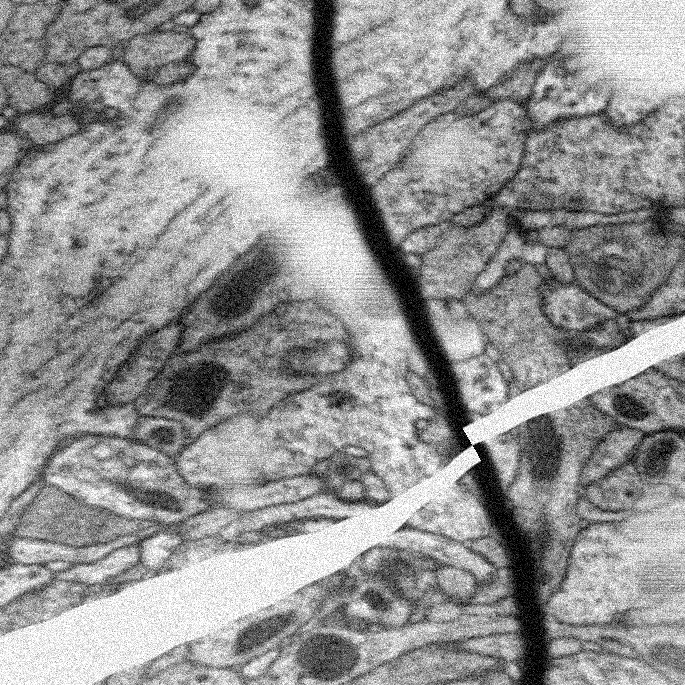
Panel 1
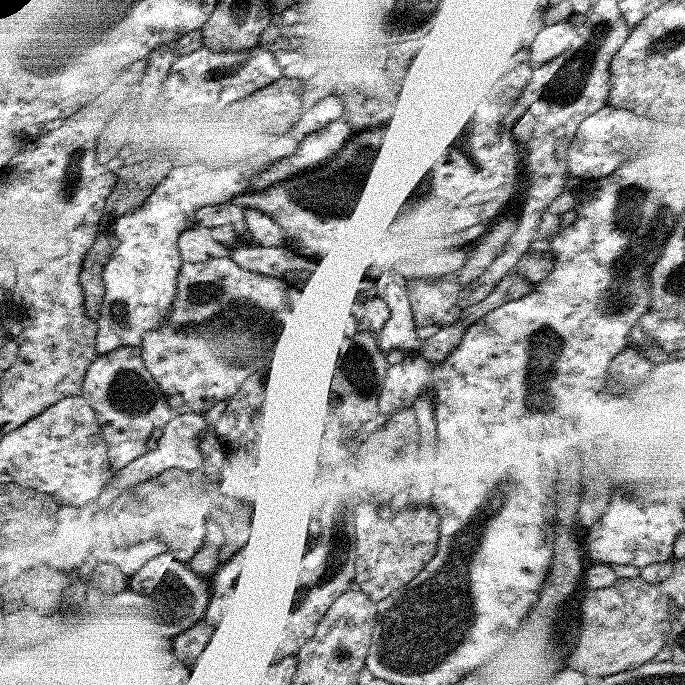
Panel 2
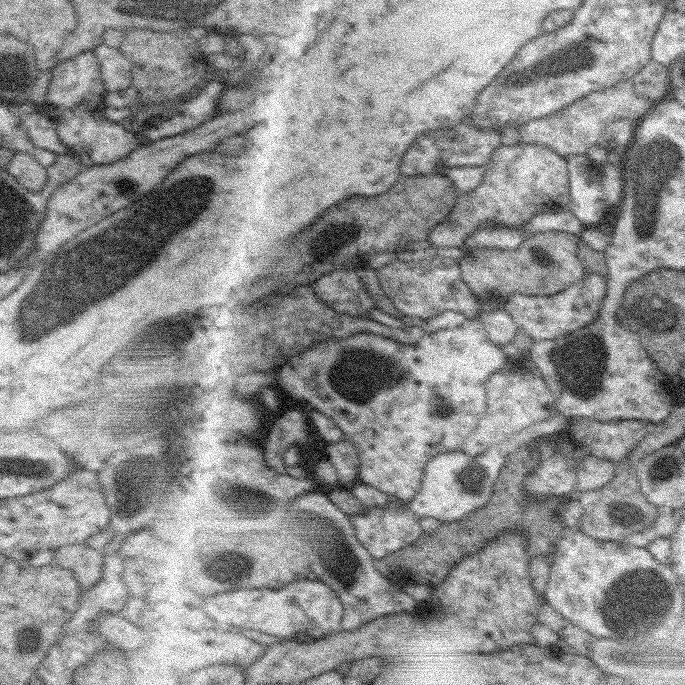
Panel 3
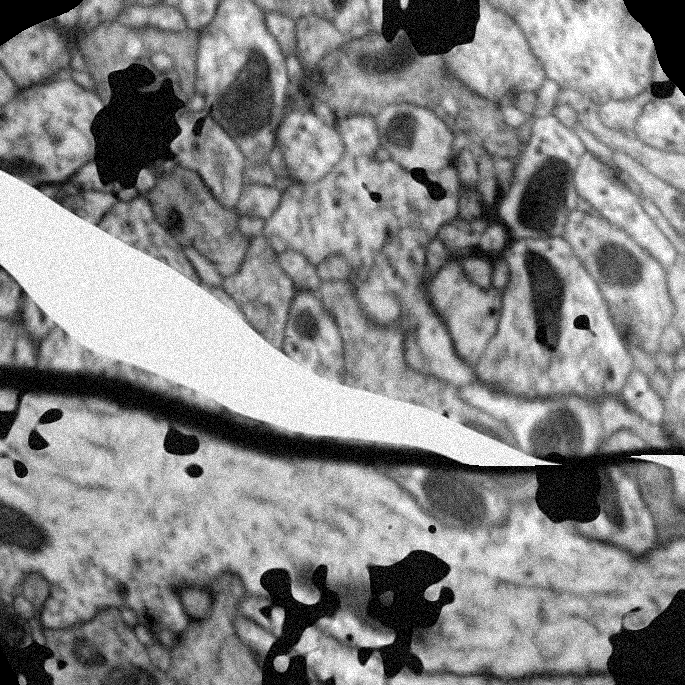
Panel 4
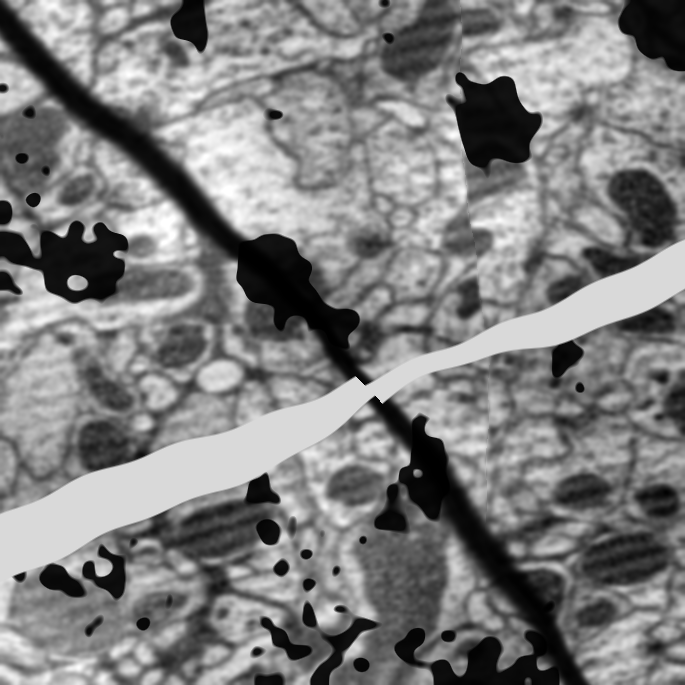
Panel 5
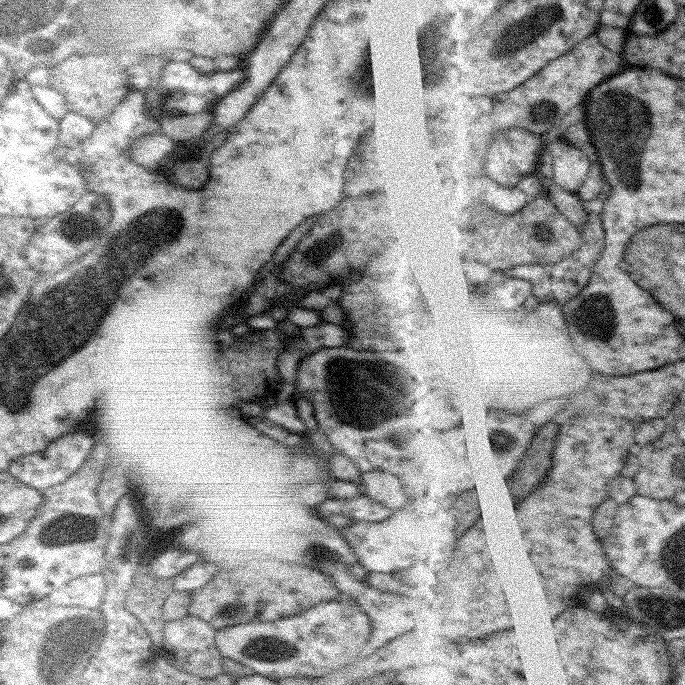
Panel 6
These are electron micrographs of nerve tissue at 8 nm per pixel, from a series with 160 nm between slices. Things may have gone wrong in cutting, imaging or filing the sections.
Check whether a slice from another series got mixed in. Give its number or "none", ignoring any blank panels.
5

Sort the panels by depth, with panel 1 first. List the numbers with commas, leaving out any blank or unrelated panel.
1, 4, 3, 6, 2

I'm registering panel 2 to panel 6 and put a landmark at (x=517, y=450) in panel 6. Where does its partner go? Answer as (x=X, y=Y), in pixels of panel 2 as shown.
(x=98, y=295)

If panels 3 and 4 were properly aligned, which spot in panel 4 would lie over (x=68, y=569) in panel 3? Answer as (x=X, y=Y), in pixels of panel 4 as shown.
(x=683, y=440)

